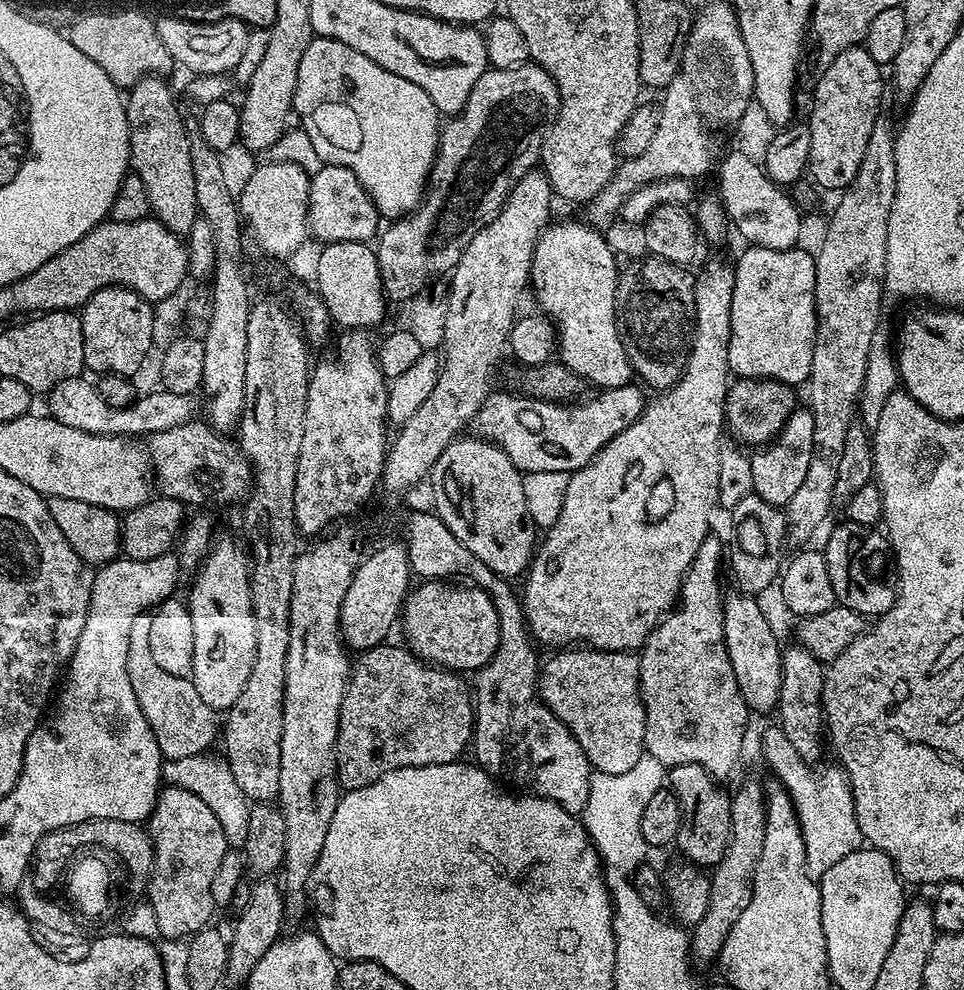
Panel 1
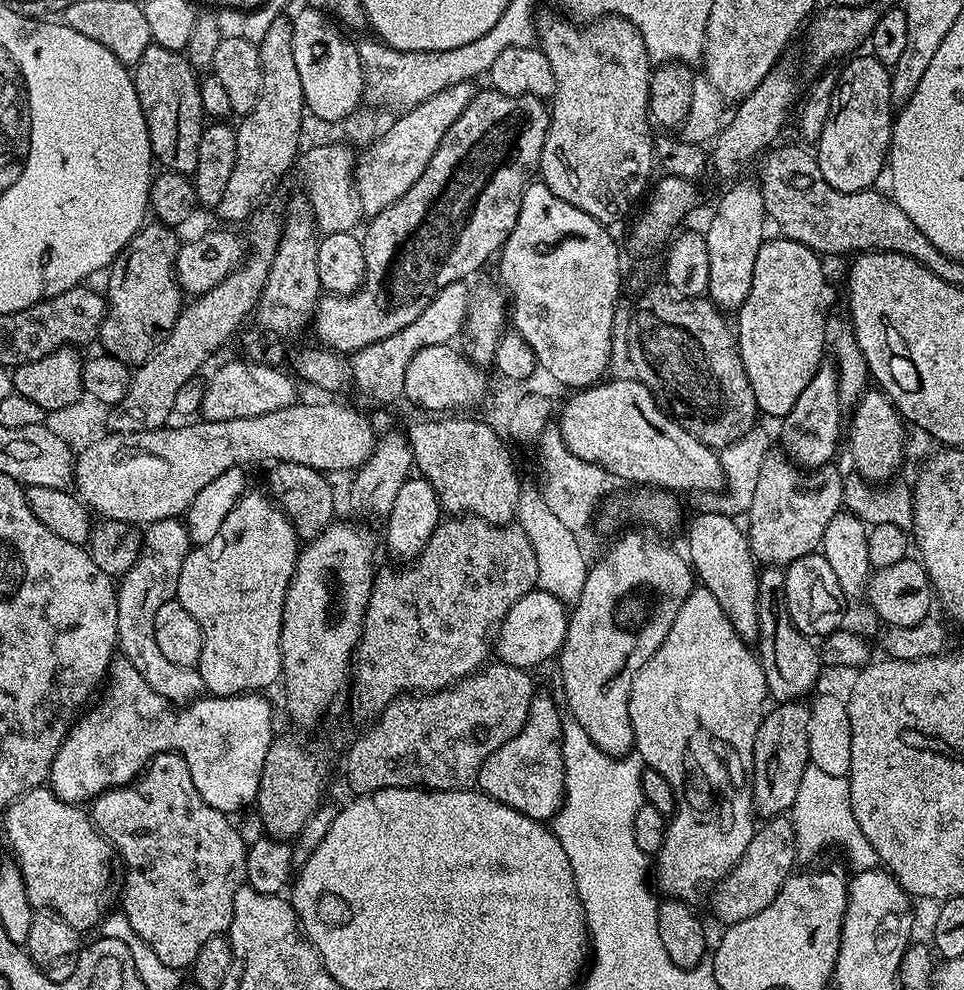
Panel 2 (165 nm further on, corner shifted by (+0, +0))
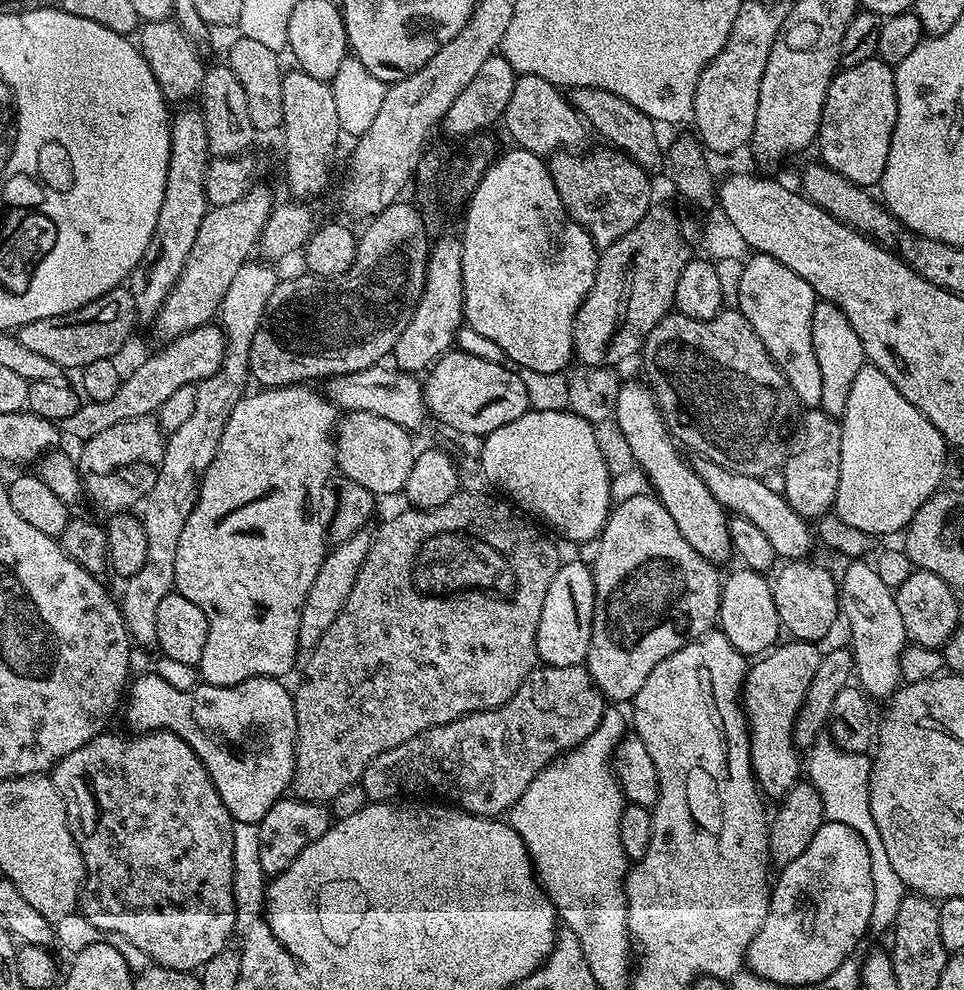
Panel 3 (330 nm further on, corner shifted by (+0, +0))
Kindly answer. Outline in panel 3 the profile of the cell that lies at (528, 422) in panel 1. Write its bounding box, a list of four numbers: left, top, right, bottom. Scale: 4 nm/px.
[694,458,814,561]

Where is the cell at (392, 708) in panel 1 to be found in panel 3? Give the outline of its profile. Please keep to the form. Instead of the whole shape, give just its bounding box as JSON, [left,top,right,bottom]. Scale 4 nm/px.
[359,664,606,818]

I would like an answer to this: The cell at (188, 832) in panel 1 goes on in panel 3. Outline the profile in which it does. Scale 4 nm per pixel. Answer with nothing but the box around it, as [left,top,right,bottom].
[50,730,237,973]

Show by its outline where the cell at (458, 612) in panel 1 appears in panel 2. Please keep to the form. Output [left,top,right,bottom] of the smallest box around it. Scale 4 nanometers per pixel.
[494,590,570,670]

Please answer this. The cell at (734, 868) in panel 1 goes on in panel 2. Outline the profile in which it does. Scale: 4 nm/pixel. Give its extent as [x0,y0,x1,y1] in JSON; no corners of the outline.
[752,702,810,818]

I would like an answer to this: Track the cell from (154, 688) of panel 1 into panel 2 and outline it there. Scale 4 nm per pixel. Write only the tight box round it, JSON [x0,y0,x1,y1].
[116,519,205,706]

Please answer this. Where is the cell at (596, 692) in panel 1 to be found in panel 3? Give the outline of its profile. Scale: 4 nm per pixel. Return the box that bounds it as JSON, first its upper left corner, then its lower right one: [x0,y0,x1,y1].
[586,494,722,701]

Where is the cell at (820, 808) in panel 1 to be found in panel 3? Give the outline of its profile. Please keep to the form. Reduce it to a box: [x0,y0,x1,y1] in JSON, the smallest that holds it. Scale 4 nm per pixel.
[806,734,906,935]

